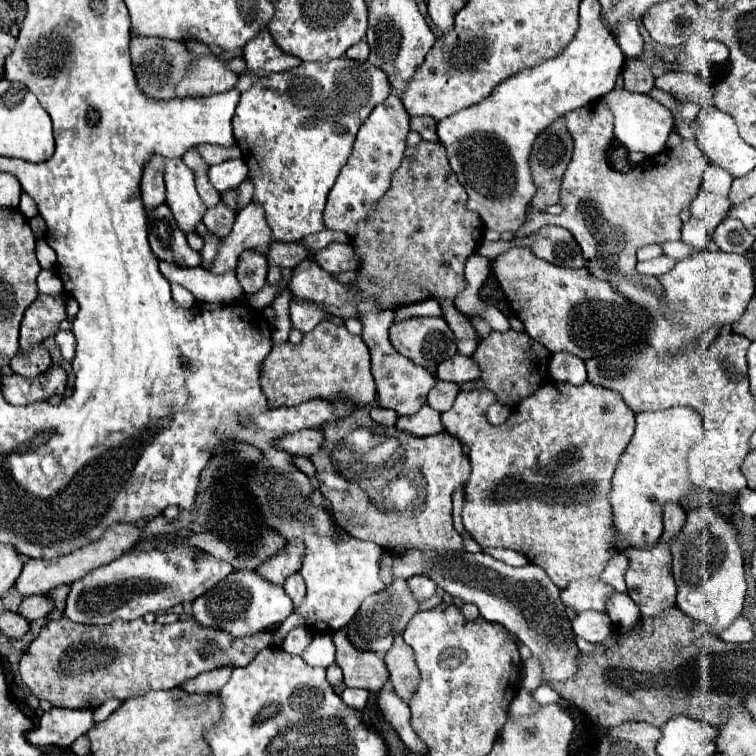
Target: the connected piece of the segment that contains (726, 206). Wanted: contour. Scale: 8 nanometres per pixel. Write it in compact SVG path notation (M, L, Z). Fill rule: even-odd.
M712 162L708 164L700 184L700 192L690 204L692 218L682 228L682 242L694 246L696 252L708 248L710 234L732 208L728 200L732 180L734 176L728 170Z

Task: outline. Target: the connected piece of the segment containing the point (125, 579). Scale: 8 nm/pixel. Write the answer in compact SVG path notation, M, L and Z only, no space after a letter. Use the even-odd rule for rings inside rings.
M180 546L170 552L152 550L152 552L140 552L140 554L122 554L114 562L92 570L90 574L86 574L84 578L80 578L78 582L72 584L72 590L68 594L68 602L64 608L64 616L78 624L102 626L102 624L110 624L114 620L136 620L136 618L144 616L146 612L162 614L176 604L196 600L206 590L210 590L220 580L224 580L230 572L234 572L234 568L228 566L226 562L222 562L210 554L198 554L198 550L190 548L190 546Z

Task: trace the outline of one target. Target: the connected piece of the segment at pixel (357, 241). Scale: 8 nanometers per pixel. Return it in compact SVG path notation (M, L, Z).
M420 142L414 148L406 148L402 166L394 172L392 186L386 196L374 206L368 214L366 222L358 226L358 234L354 236L354 246L360 256L360 272L358 280L352 284L362 298L374 296L384 308L398 308L412 302L420 302L426 298L444 298L440 302L444 310L444 320L452 328L458 344L458 352L462 356L472 356L478 340L476 330L466 316L462 316L454 308L454 298L466 288L464 280L464 262L470 254L476 252L476 246L482 238L484 224L478 214L466 208L466 190L458 182L456 174L450 170L446 148L440 142Z

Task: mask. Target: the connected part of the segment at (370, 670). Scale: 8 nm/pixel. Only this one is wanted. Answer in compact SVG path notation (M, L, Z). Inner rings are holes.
M346 628L330 634L336 644L336 664L344 672L344 684L350 688L366 688L368 692L378 692L386 680L386 664L374 652L362 652L354 648L346 638Z

